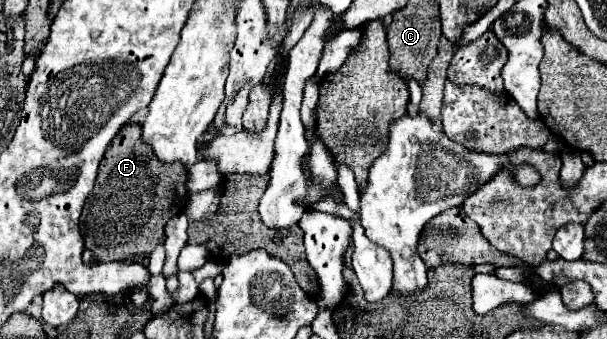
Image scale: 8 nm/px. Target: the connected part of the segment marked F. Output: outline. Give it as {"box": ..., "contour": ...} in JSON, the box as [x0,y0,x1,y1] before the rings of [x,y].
{"box":[80,124,188,262],"contour":[[[126,124],[110,142],[104,160],[100,162],[94,190],[80,216],[80,232],[86,248],[98,262],[148,256],[166,240],[166,222],[180,216],[186,208],[186,178],[188,172],[182,164],[158,164],[158,160],[154,160],[154,152],[150,152],[150,148],[146,148],[140,140],[140,126]]]}

